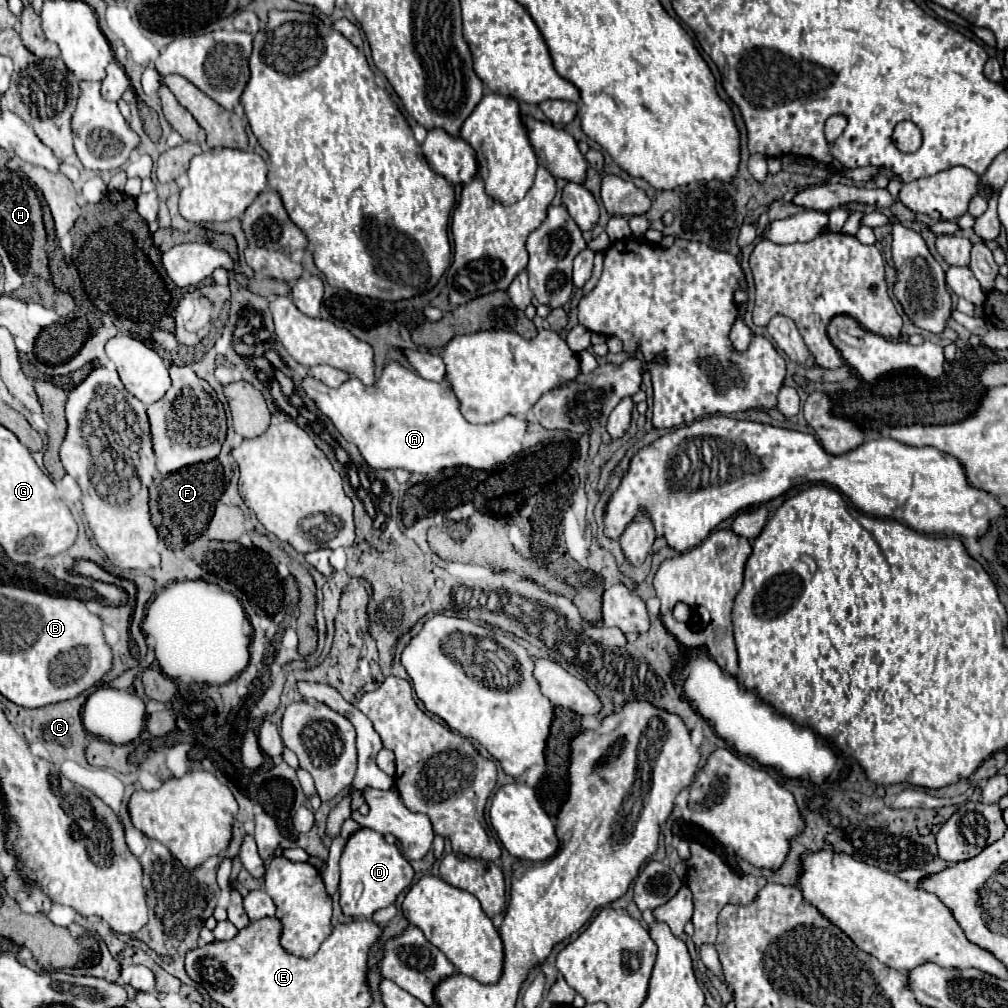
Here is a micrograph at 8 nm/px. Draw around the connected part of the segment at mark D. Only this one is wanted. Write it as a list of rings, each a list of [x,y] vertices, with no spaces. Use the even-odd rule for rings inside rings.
[[[359,828],[347,838],[339,866],[341,866],[341,884],[339,884],[341,908],[343,914],[351,918],[371,918],[377,910],[387,908],[413,882],[415,876],[415,870],[401,856],[399,848],[395,844],[387,844],[383,840],[383,834],[371,828]]]

